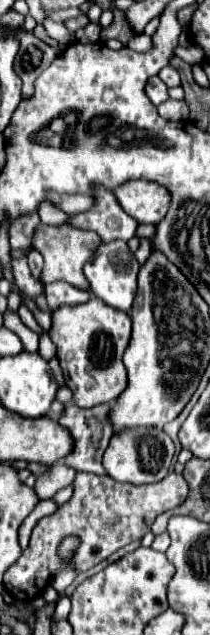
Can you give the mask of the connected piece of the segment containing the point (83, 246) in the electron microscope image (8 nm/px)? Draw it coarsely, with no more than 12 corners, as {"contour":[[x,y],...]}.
{"contour":[[39,224],[41,284],[89,290],[83,266],[101,240],[73,226]]}

